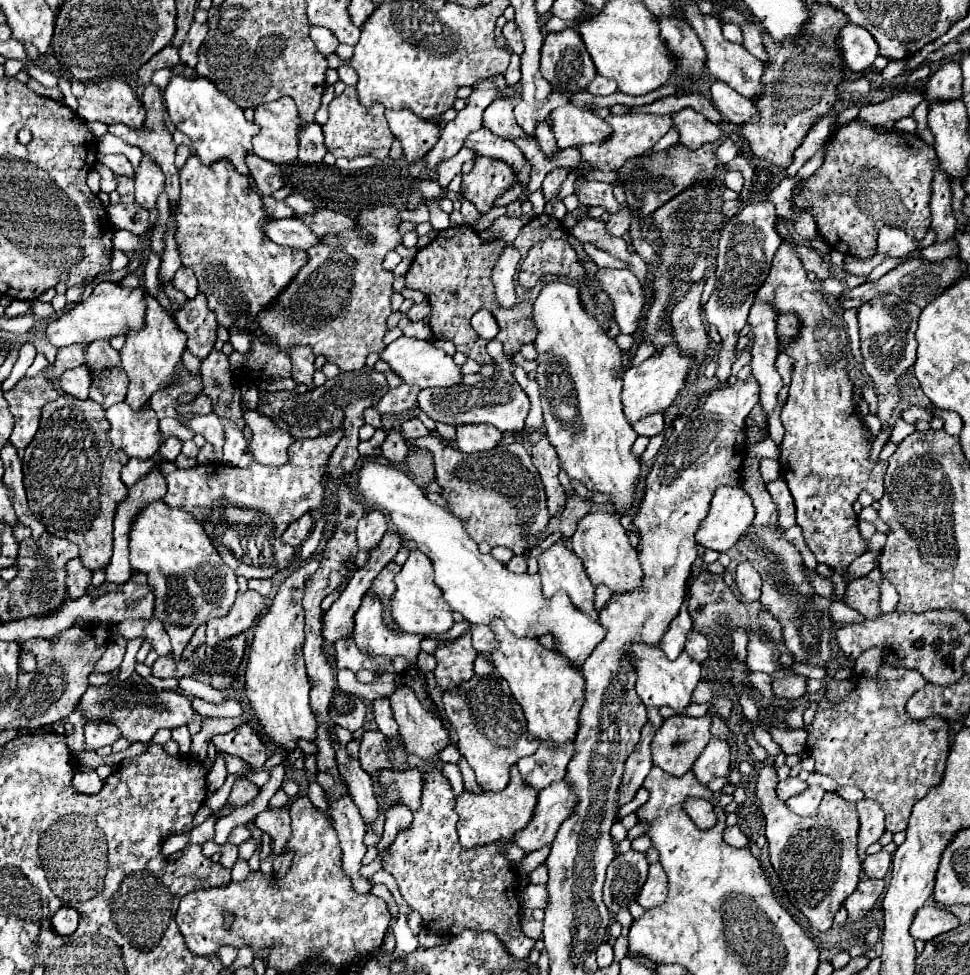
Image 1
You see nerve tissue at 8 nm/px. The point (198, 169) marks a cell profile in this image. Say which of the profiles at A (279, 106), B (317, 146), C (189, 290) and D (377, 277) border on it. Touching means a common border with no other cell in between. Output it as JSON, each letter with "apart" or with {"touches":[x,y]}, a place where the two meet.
{"A":"apart","B":"apart","C":{"touches":[195,276]},"D":{"touches":[272,303]}}

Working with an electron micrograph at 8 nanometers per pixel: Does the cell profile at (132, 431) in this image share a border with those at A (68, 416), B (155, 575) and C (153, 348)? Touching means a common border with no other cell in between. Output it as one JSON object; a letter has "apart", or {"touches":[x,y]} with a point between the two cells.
{"A":{"touches":[110,441]},"B":"apart","C":{"touches":[132,407]}}

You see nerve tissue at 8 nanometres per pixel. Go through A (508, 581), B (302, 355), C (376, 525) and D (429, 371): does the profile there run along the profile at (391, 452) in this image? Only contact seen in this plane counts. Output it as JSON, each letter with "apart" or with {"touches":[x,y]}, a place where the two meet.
{"A":{"touches":[389,462]},"B":"apart","C":"apart","D":"apart"}

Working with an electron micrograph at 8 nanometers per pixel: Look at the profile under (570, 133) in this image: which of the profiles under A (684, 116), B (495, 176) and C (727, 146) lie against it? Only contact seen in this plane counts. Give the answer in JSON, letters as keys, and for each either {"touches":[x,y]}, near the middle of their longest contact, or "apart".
{"A":"apart","B":"apart","C":"apart"}

